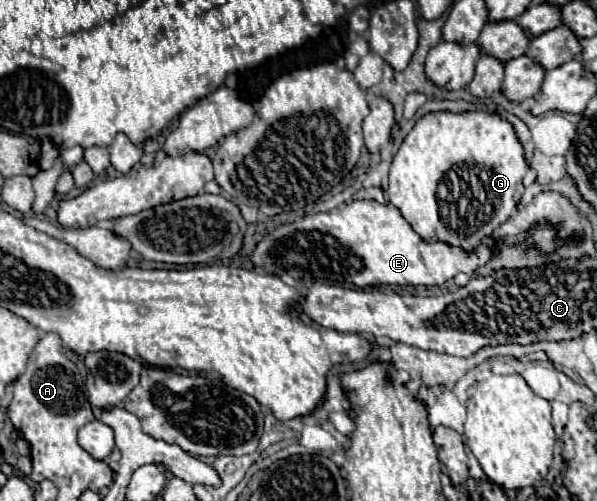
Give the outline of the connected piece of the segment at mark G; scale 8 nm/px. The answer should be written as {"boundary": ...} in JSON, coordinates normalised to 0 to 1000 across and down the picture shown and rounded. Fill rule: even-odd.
{"boundary":[[[750,222],[717,226],[697,242],[693,257],[680,269],[657,317],[650,397],[670,417],[673,433],[710,481],[740,481],[757,493],[791,501],[861,425],[878,385],[874,353],[881,337],[884,329],[878,321],[874,285],[848,238],[811,222],[784,222],[774,230]]]}

